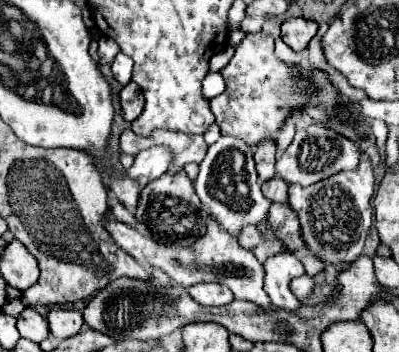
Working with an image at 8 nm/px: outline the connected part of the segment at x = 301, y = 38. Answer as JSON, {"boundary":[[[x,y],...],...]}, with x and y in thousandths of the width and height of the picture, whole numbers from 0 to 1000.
{"boundary":[[[722,54],[707,65],[707,116],[737,145],[757,145],[772,134],[777,111],[792,99],[797,65],[772,54]]]}

